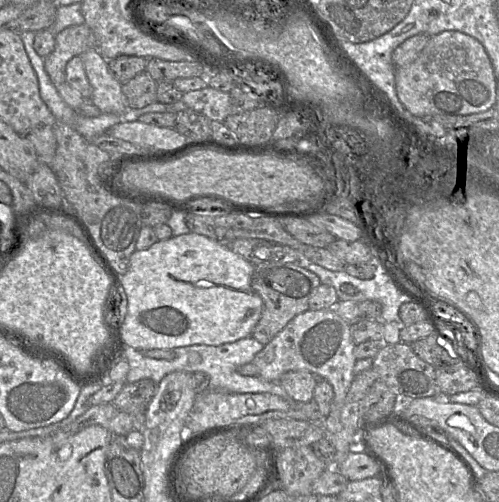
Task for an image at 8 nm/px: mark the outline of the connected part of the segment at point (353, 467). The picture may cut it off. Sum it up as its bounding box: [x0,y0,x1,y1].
[338,444,387,481]

